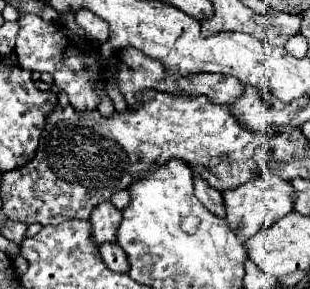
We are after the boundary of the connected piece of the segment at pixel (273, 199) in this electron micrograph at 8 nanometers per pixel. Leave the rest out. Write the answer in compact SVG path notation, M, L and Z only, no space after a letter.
M268 176L268 178L254 178L248 180L246 184L234 188L234 190L224 190L222 192L224 206L226 206L226 222L228 226L242 238L254 236L262 226L270 226L272 222L280 220L288 212L292 212L294 204L294 188L278 178L278 176Z

